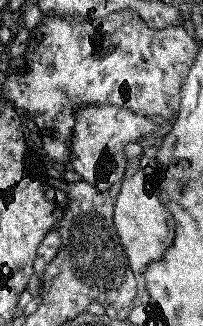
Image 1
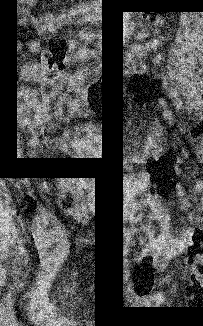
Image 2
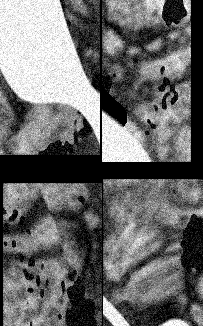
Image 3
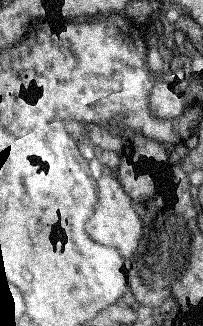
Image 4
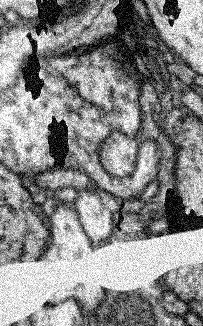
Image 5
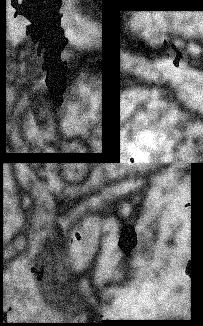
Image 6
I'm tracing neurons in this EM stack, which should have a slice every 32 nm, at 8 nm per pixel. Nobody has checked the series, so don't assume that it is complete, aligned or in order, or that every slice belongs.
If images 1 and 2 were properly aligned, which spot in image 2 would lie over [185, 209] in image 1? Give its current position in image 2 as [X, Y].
[6, 288]

